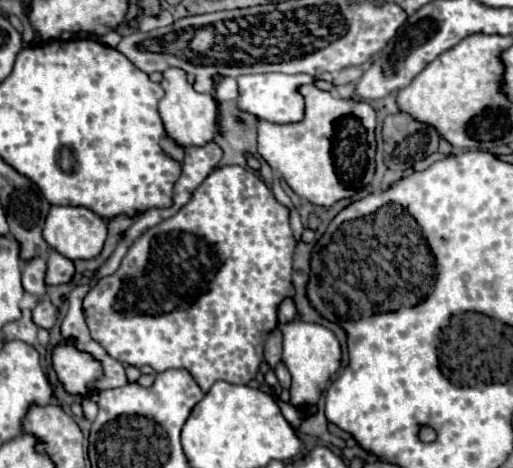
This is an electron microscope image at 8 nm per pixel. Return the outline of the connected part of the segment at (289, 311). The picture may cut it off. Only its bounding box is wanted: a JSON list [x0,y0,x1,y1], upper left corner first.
[278,299,296,323]

